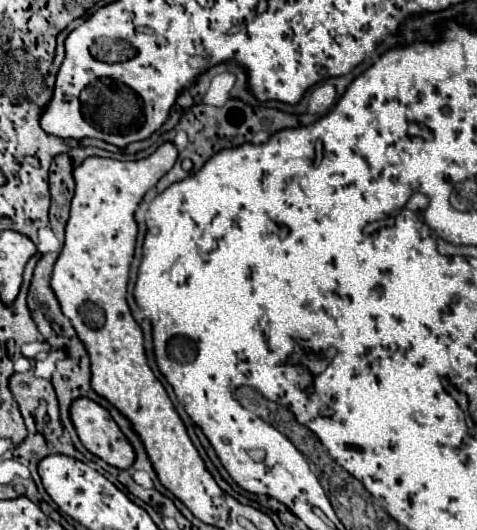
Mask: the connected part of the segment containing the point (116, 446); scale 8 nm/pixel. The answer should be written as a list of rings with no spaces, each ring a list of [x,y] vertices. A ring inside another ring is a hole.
[[[82,397],[82,401],[70,405],[70,419],[82,445],[92,455],[118,469],[128,469],[132,465],[134,449],[104,407]]]

